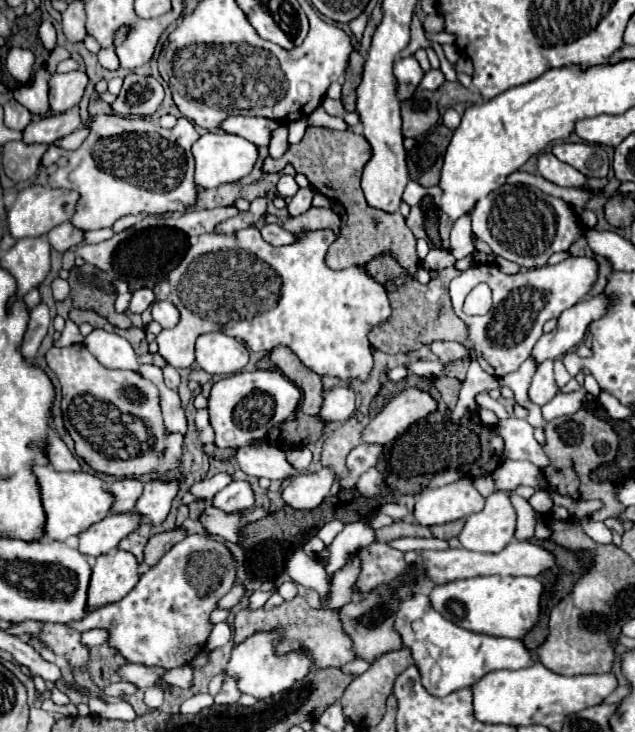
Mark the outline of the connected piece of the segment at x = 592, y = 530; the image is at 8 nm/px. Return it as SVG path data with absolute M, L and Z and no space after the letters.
M588 517L584 519L576 519L582 529L586 531L586 535L590 535L596 543L612 543L612 531L604 525L604 523L598 523L598 521L592 521Z

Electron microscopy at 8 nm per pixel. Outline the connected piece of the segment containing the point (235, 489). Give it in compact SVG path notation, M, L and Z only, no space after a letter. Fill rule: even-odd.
M232 481L228 487L218 491L214 497L228 497L228 513L254 507L254 495L246 481Z

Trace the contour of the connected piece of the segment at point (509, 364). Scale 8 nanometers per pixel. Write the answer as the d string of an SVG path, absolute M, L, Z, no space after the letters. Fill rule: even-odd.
M570 257L558 265L544 265L538 269L522 269L516 275L500 271L494 263L474 263L468 271L450 281L450 297L454 313L468 327L468 341L476 349L480 367L492 377L504 377L516 371L528 357L534 343L542 335L542 325L548 319L560 317L562 311L574 307L596 281L598 263L594 257ZM478 283L486 283L492 289L492 311L480 317L464 315L464 297Z

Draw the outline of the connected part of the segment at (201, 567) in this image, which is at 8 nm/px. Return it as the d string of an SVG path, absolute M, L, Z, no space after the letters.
M192 535L176 543L154 567L150 567L122 601L86 613L84 619L72 621L68 627L80 633L104 629L108 631L110 649L118 651L126 661L174 669L192 663L202 651L212 631L210 613L216 609L218 599L234 587L234 575L234 559L222 543Z

